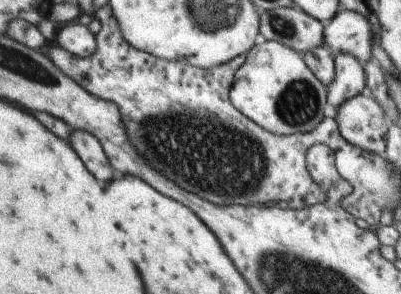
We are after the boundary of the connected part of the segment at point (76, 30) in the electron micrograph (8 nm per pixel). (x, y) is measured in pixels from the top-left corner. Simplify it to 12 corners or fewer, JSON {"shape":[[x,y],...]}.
{"shape":[[69,23],[53,40],[59,48],[87,59],[95,53],[95,35]]}

